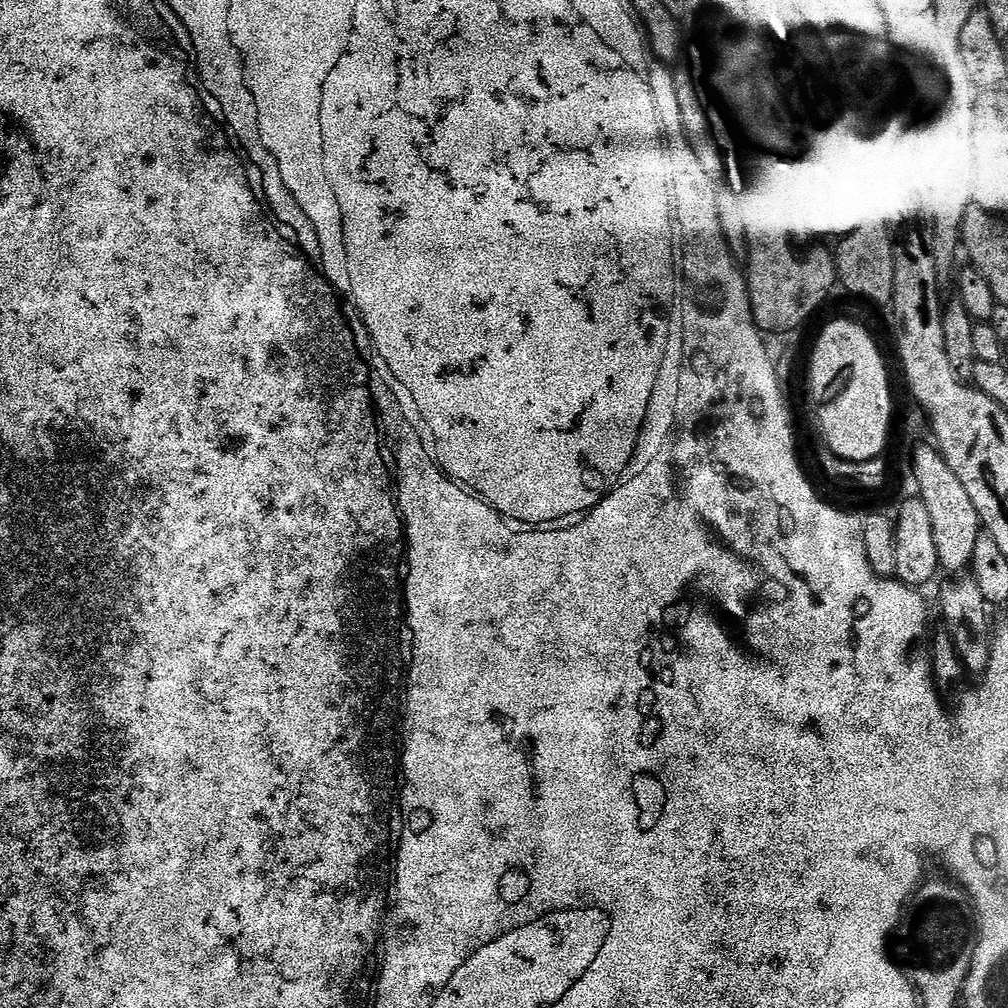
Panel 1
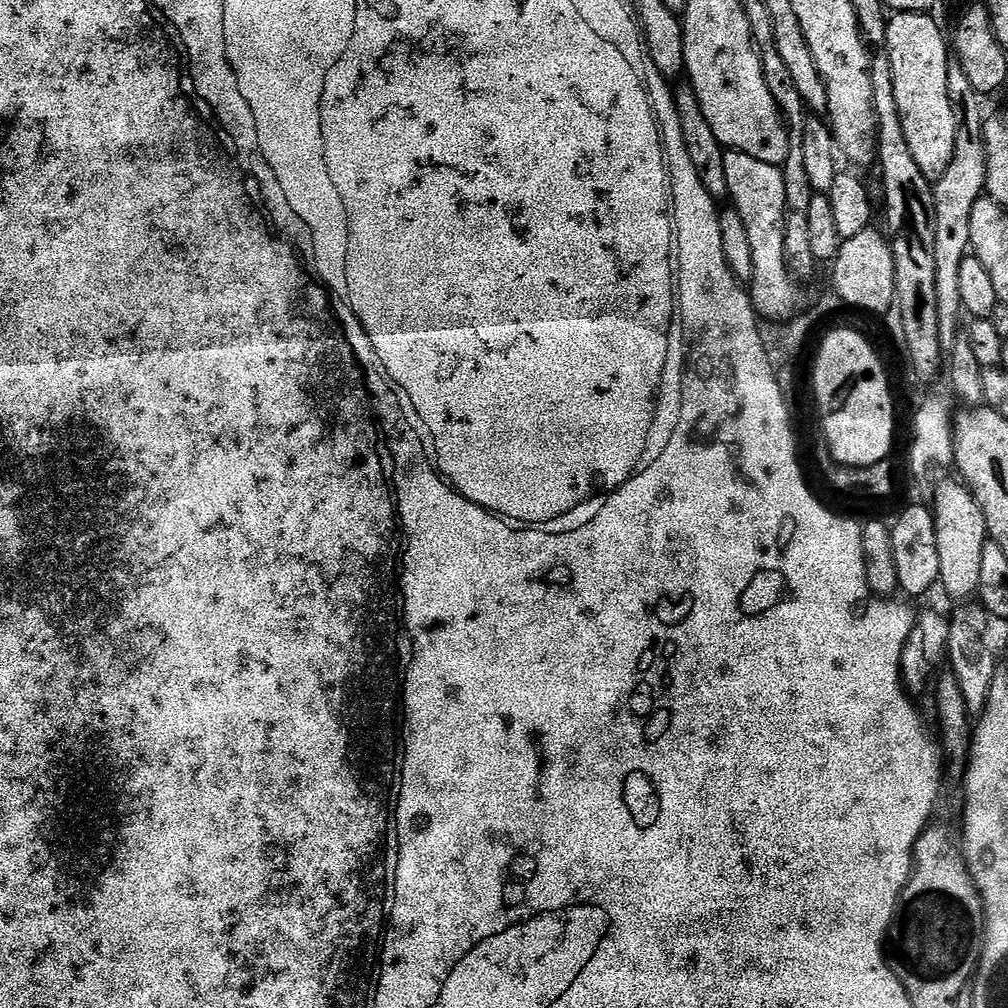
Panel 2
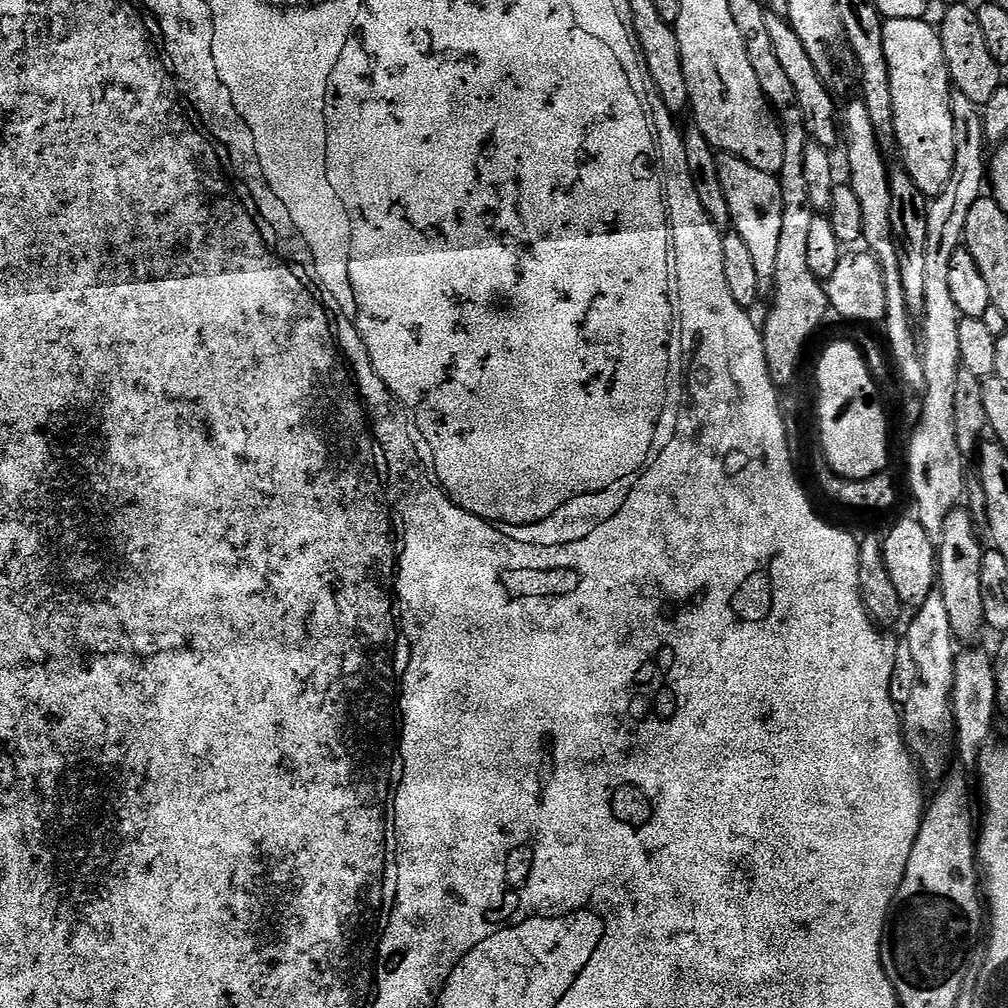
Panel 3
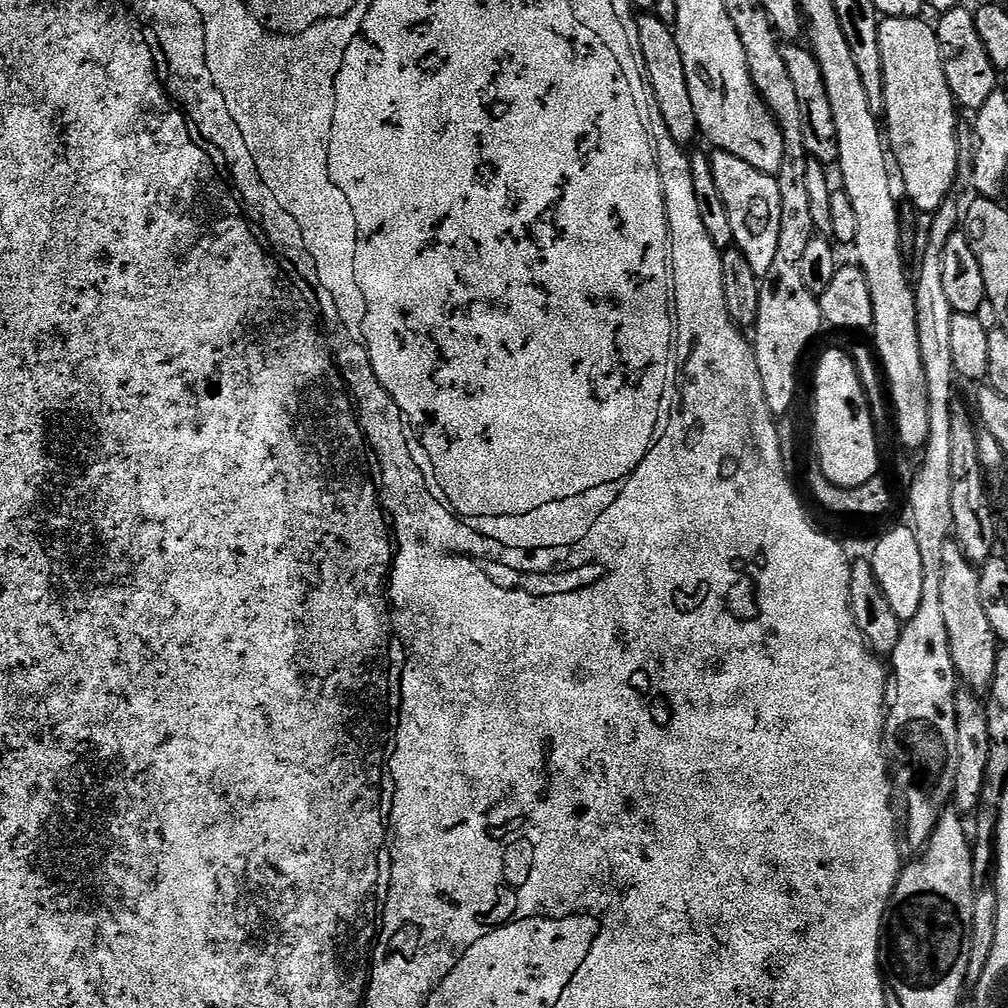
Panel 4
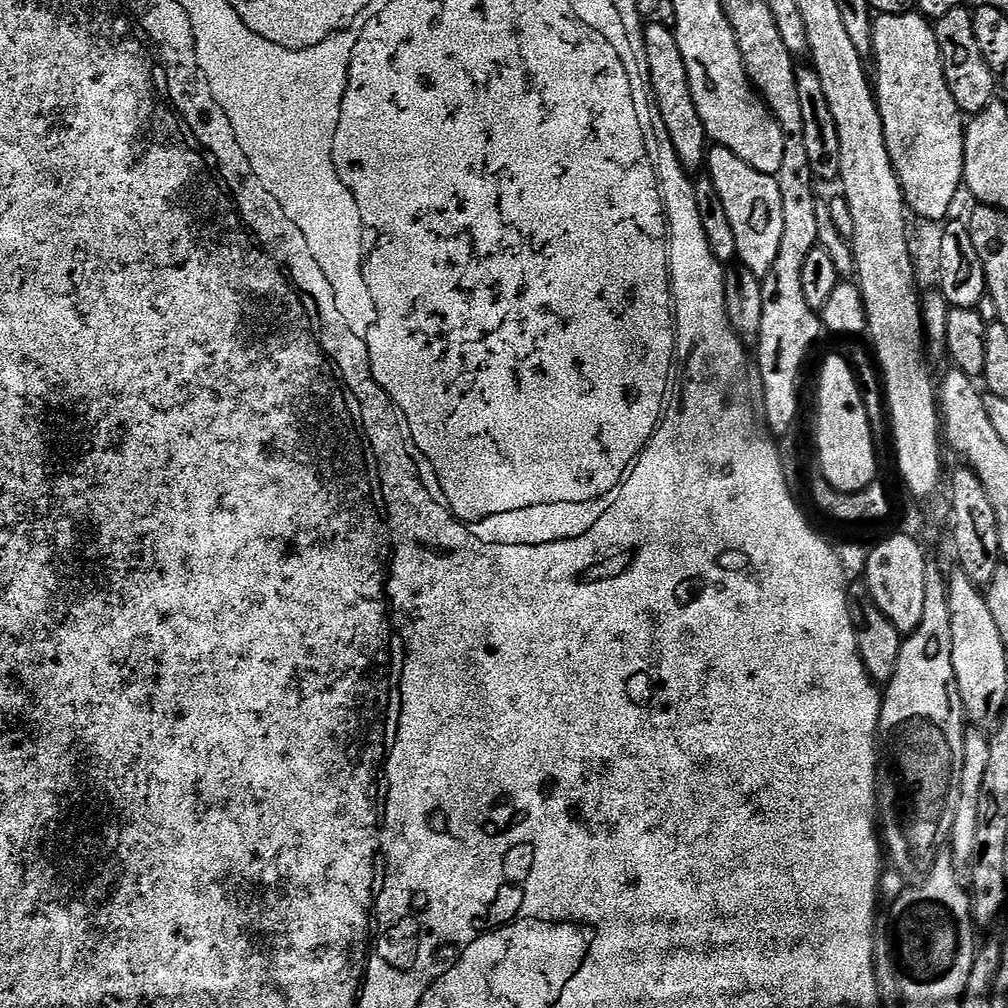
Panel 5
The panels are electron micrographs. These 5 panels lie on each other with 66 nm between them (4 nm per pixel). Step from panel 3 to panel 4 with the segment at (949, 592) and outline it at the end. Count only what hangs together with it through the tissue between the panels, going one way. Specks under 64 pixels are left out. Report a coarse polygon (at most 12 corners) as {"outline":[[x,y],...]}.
{"outline":[[944,547],[942,614],[959,679],[987,689],[998,641],[980,573]]}

